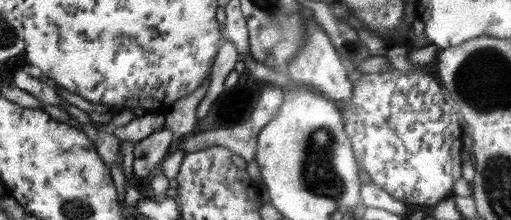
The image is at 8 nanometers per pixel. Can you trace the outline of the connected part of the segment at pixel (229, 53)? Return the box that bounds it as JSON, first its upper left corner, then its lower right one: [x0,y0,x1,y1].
[197,40,239,118]

